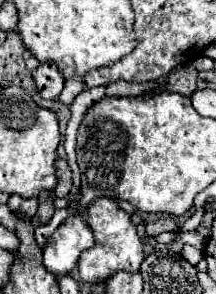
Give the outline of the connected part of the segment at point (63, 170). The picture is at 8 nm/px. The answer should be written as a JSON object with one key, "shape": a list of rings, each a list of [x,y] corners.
{"shape":[[[56,159],[56,177],[58,177],[58,185],[54,189],[56,197],[68,197],[72,191],[72,171],[66,163],[66,159]]]}

